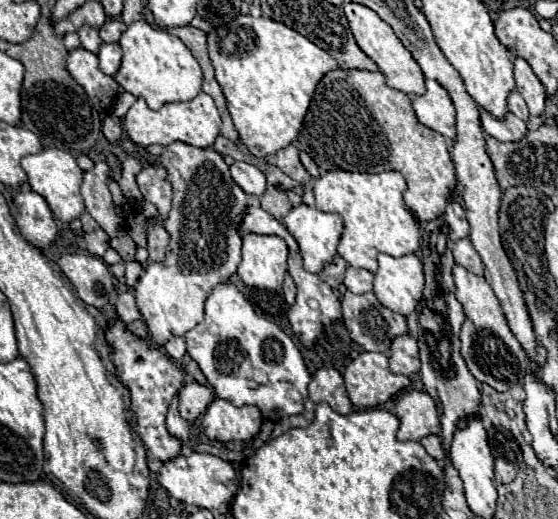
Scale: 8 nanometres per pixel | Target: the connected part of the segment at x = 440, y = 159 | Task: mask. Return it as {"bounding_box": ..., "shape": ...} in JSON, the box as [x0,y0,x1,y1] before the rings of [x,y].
{"bounding_box":[298,68,456,222],"shape":[[[336,68],[324,74],[304,118],[298,146],[322,170],[398,170],[408,184],[404,202],[420,222],[444,214],[448,192],[456,186],[446,138],[418,122],[412,100],[404,92],[388,88],[382,72]]]}

